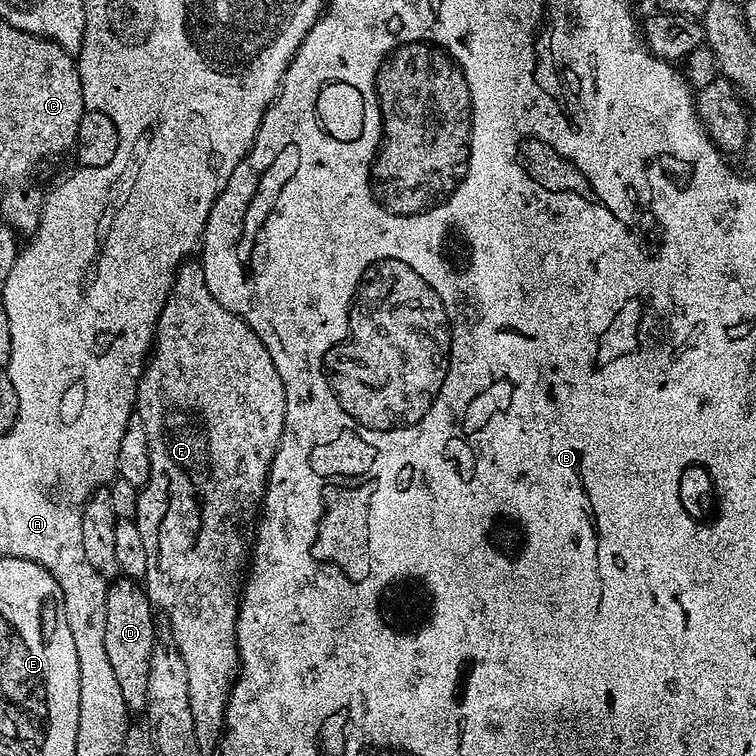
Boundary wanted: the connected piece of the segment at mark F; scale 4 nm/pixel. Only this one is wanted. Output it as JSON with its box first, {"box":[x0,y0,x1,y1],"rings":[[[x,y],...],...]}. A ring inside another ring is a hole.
{"box":[134,262,286,750],"rings":[[[185,262],[176,271],[172,293],[168,296],[156,323],[156,338],[145,363],[144,372],[140,375],[136,399],[135,411],[138,413],[138,419],[144,423],[150,450],[150,478],[144,483],[144,487],[139,489],[140,497],[134,517],[138,531],[142,533],[142,543],[146,545],[146,574],[142,583],[149,600],[152,601],[153,609],[158,610],[161,617],[164,615],[168,619],[168,628],[172,631],[171,643],[178,650],[178,654],[182,654],[182,662],[186,662],[186,683],[190,686],[190,714],[194,714],[198,746],[202,750],[215,749],[224,731],[224,711],[228,705],[228,693],[232,691],[240,671],[240,651],[236,645],[240,598],[246,579],[246,569],[250,563],[250,537],[260,515],[260,506],[264,502],[268,467],[278,450],[278,442],[282,438],[284,429],[286,390],[274,366],[274,358],[270,358],[270,350],[262,346],[262,338],[258,338],[258,334],[250,330],[250,326],[242,316],[236,316],[230,310],[226,310],[226,306],[222,306],[222,302],[218,302],[218,298],[210,294],[199,263]]]}

